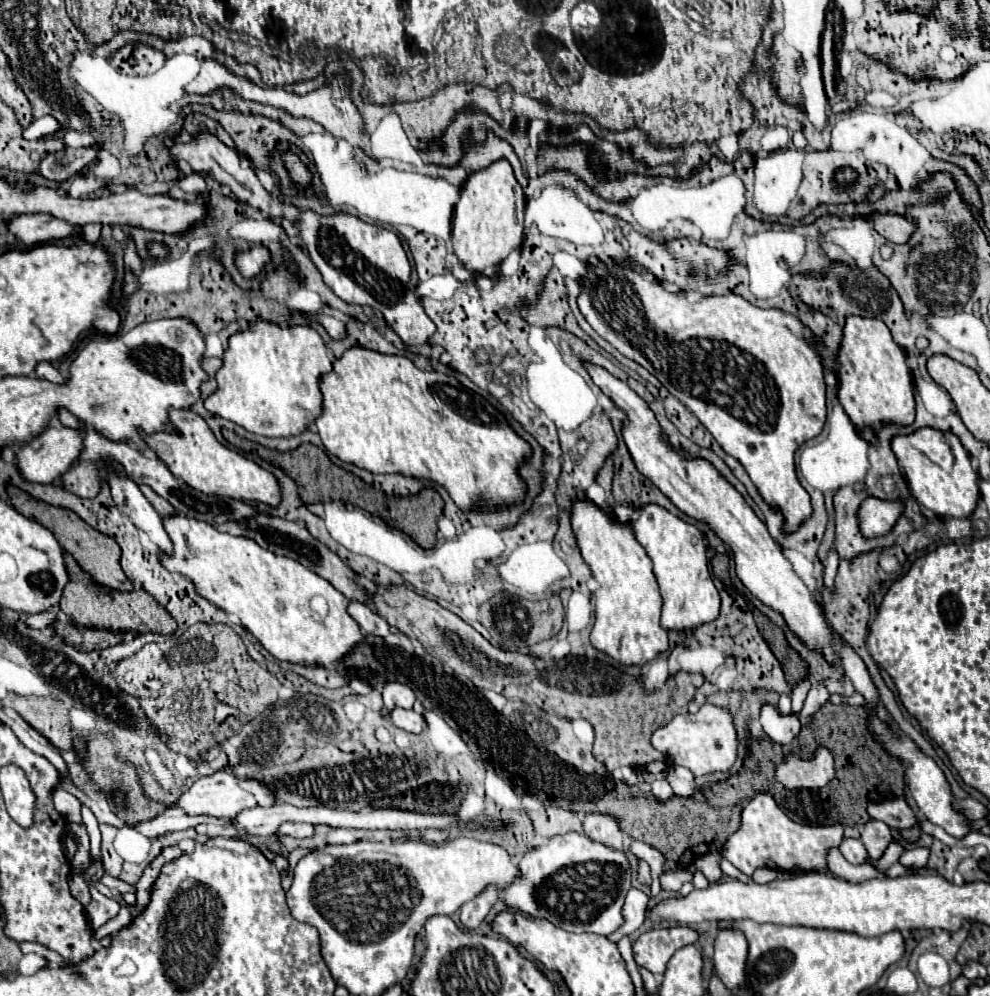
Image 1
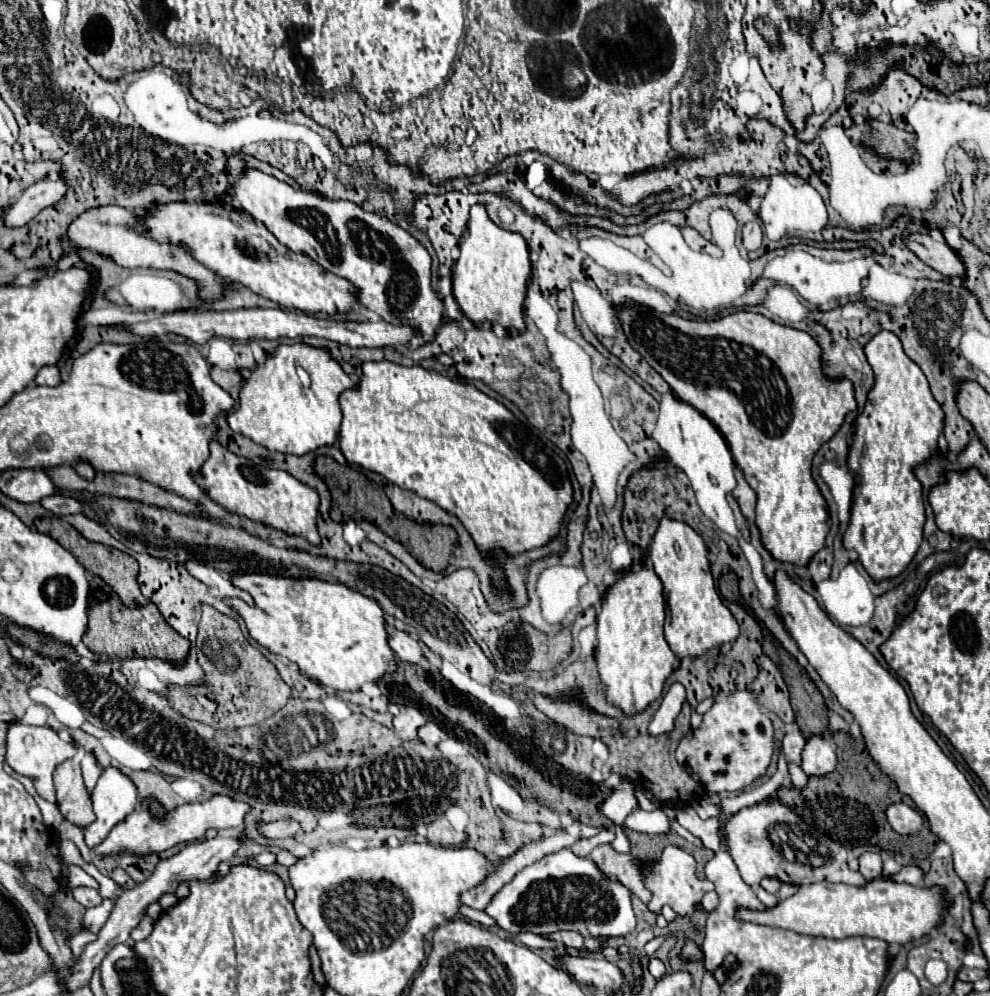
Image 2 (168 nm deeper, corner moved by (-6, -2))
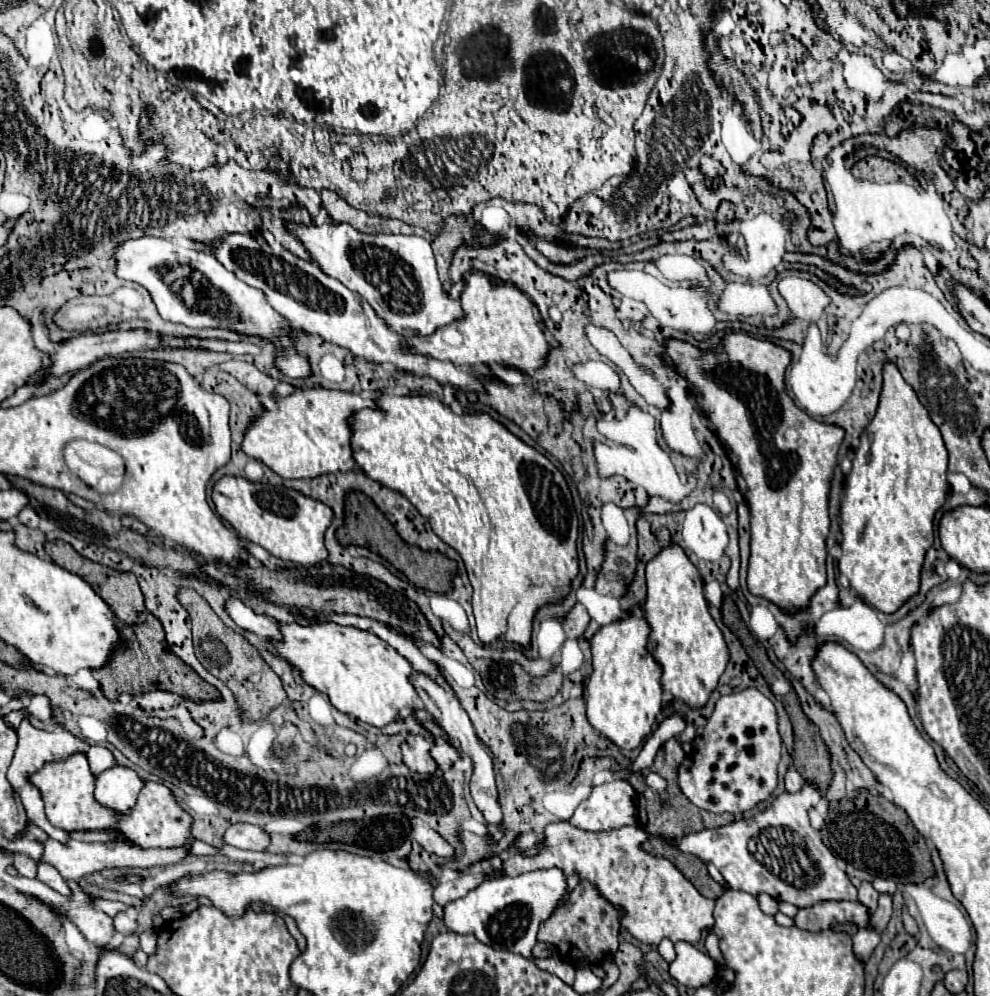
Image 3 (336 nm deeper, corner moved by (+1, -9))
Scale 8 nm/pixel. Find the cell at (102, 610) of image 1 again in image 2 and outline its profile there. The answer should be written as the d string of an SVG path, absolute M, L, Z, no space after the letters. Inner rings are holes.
M93 577L89 579L89 609L87 609L87 631L83 635L85 647L95 655L107 655L109 659L123 657L161 657L169 661L183 661L189 651L189 641L181 637L161 615L155 603L147 603L143 607L125 607L119 595L113 589L101 589L93 593Z

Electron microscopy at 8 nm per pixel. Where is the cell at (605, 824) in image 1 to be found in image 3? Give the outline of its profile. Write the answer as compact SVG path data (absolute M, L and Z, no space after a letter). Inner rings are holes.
M580 882L568 896L568 900L558 906L548 920L542 922L538 930L538 940L548 942L556 948L556 954L562 962L576 966L580 960L588 960L592 964L598 964L606 956L612 956L618 950L618 914L622 910L614 910L610 902L604 898L598 898L598 892L590 882Z

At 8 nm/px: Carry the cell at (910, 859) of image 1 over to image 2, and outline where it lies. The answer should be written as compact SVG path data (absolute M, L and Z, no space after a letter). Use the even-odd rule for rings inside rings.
M905 865L897 875L891 877L893 881L901 881L901 883L923 883L925 879L925 871L917 865Z

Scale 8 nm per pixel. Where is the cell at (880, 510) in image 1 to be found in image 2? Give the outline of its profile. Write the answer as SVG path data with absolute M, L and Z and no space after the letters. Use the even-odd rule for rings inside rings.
M879 331L865 347L865 357L873 369L875 385L867 393L867 403L863 411L855 417L855 433L849 449L849 467L855 473L855 489L853 489L853 507L851 521L843 535L845 549L857 551L857 559L865 567L865 571L875 579L889 579L899 575L913 555L919 549L923 539L923 523L925 523L925 507L921 483L913 475L913 467L925 461L937 447L937 439L943 433L943 415L939 403L933 399L927 379L923 371L911 361L901 341L891 331Z

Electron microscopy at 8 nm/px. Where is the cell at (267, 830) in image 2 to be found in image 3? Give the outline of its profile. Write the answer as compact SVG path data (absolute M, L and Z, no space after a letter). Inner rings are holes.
M252 824L230 826L224 832L222 840L242 850L266 850L266 846L270 844L270 836L260 826L252 826Z

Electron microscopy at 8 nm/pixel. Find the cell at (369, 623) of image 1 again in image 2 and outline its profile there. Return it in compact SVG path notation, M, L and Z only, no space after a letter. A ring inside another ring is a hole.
M391 629L389 631L389 647L403 661L419 663L423 659L423 653L421 653L421 647L419 647L417 639L413 639L409 633L405 633L401 629Z

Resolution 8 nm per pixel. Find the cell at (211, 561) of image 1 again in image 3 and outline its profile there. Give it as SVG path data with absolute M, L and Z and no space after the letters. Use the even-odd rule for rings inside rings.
M334 622L312 626L280 624L280 630L284 640L270 642L274 652L298 668L304 682L328 694L334 708L342 714L352 714L360 722L384 728L386 724L400 720L404 708L416 710L418 692L410 682L414 672L410 662L378 636Z

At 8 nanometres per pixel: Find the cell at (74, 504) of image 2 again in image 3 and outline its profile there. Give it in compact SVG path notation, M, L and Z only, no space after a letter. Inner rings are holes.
M26 506L26 508L16 516L16 520L18 520L20 524L28 526L28 528L38 528L38 522L40 522L38 514L34 514L34 510L30 510L28 506Z

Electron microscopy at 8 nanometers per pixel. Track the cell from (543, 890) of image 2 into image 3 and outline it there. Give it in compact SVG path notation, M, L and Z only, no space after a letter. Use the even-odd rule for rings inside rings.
M558 868L526 872L526 874L520 874L520 876L514 876L514 878L512 878L512 876L506 876L506 878L498 878L498 880L482 882L480 886L476 886L474 890L470 890L466 896L462 896L462 898L458 898L458 900L454 900L454 902L448 902L448 904L444 906L442 922L444 922L444 926L446 926L448 930L452 930L452 932L456 932L456 934L472 934L472 936L476 936L482 944L488 944L488 946L492 946L492 948L496 948L496 950L508 950L508 952L514 952L514 954L522 954L524 958L530 958L530 960L534 962L534 958L532 958L532 946L536 944L536 932L538 932L538 926L540 926L542 918L548 918L548 916L554 912L554 906L560 906L560 904L564 902L564 900L562 900L564 892L566 892L566 876L564 876L562 870L558 870Z

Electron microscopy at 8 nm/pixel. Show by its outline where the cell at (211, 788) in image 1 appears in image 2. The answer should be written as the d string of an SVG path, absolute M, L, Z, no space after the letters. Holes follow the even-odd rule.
M215 793L209 799L199 801L199 803L179 805L175 809L165 811L163 815L155 815L137 805L137 809L129 817L125 817L121 823L117 823L113 827L113 831L107 835L107 839L95 847L95 853L99 853L99 855L111 855L111 853L119 853L119 851L127 851L127 853L133 851L137 855L159 853L159 851L165 851L179 843L197 841L205 835L207 829L215 829L222 837L237 835L242 831L243 819L249 811L251 811L251 807L245 801L237 801L237 799L233 799L229 795L221 795L221 793Z

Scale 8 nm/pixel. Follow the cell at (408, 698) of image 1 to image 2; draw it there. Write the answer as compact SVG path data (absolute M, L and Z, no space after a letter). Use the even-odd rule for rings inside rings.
M399 707L399 713L393 717L393 729L401 739L419 739L417 727L425 725L425 717L417 707Z

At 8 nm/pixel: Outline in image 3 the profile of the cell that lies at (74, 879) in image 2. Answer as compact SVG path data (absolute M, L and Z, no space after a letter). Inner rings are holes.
M38 866L38 874L36 874L36 878L40 880L40 882L44 882L46 886L50 886L54 892L58 892L58 894L64 894L64 896L70 896L72 892L70 892L70 888L68 888L68 884L66 884L66 880L58 874L58 870L54 870L54 866Z

